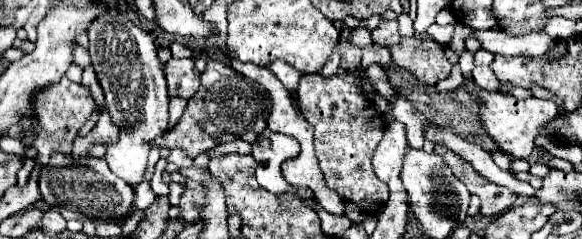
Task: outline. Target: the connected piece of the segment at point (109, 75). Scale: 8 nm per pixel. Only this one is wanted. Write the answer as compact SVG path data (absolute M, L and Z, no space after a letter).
M141 31L141 37L119 37L117 33L113 39L89 39L89 55L105 91L105 107L121 131L119 141L107 147L105 161L115 175L135 189L147 169L149 141L169 127L169 93L157 59L157 47L147 31Z

